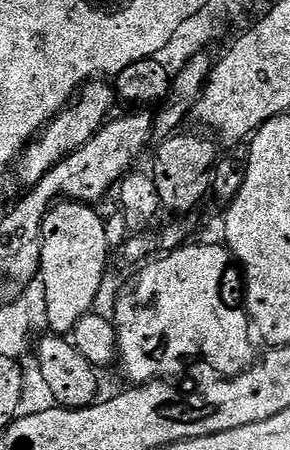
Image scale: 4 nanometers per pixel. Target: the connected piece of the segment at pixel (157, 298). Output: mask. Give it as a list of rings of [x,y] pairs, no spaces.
[[[184,244],[180,246],[178,250],[164,253],[162,256],[159,256],[163,258],[157,259],[156,262],[148,261],[146,265],[142,267],[144,270],[140,272],[139,279],[135,282],[135,287],[133,287],[132,290],[125,291],[115,302],[113,321],[119,332],[119,352],[117,358],[120,363],[123,361],[123,374],[131,381],[128,383],[142,384],[156,380],[179,380],[175,378],[181,377],[190,366],[199,366],[202,362],[204,362],[209,369],[216,370],[216,372],[219,373],[216,375],[222,376],[223,378],[234,378],[235,375],[243,373],[248,366],[256,361],[257,353],[255,354],[255,346],[251,343],[251,334],[253,338],[253,323],[250,317],[248,317],[240,307],[239,311],[237,307],[230,306],[230,304],[223,299],[223,277],[227,274],[227,265],[232,265],[232,255],[229,253],[226,245],[223,244],[207,244],[211,246],[191,245],[192,244]]]

